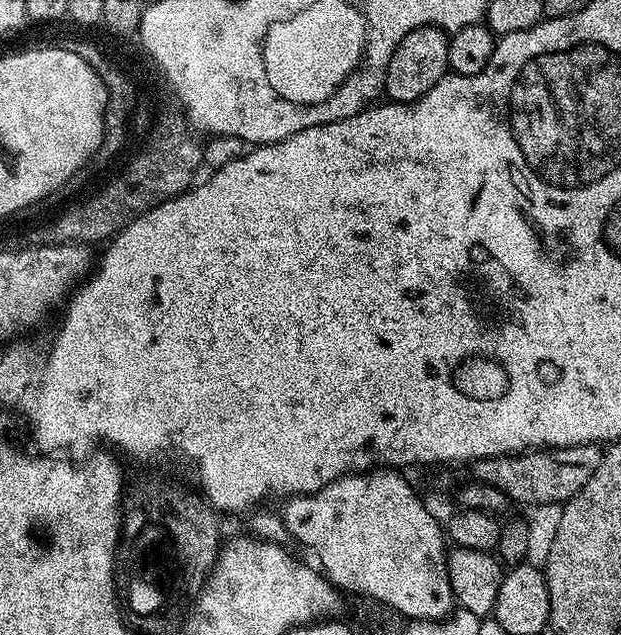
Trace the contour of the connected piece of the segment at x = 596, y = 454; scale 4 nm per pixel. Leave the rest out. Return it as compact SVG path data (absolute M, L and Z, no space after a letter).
M570 445L564 449L532 449L510 457L483 457L470 466L476 482L497 487L518 505L555 505L567 501L597 471L604 450L599 445Z

